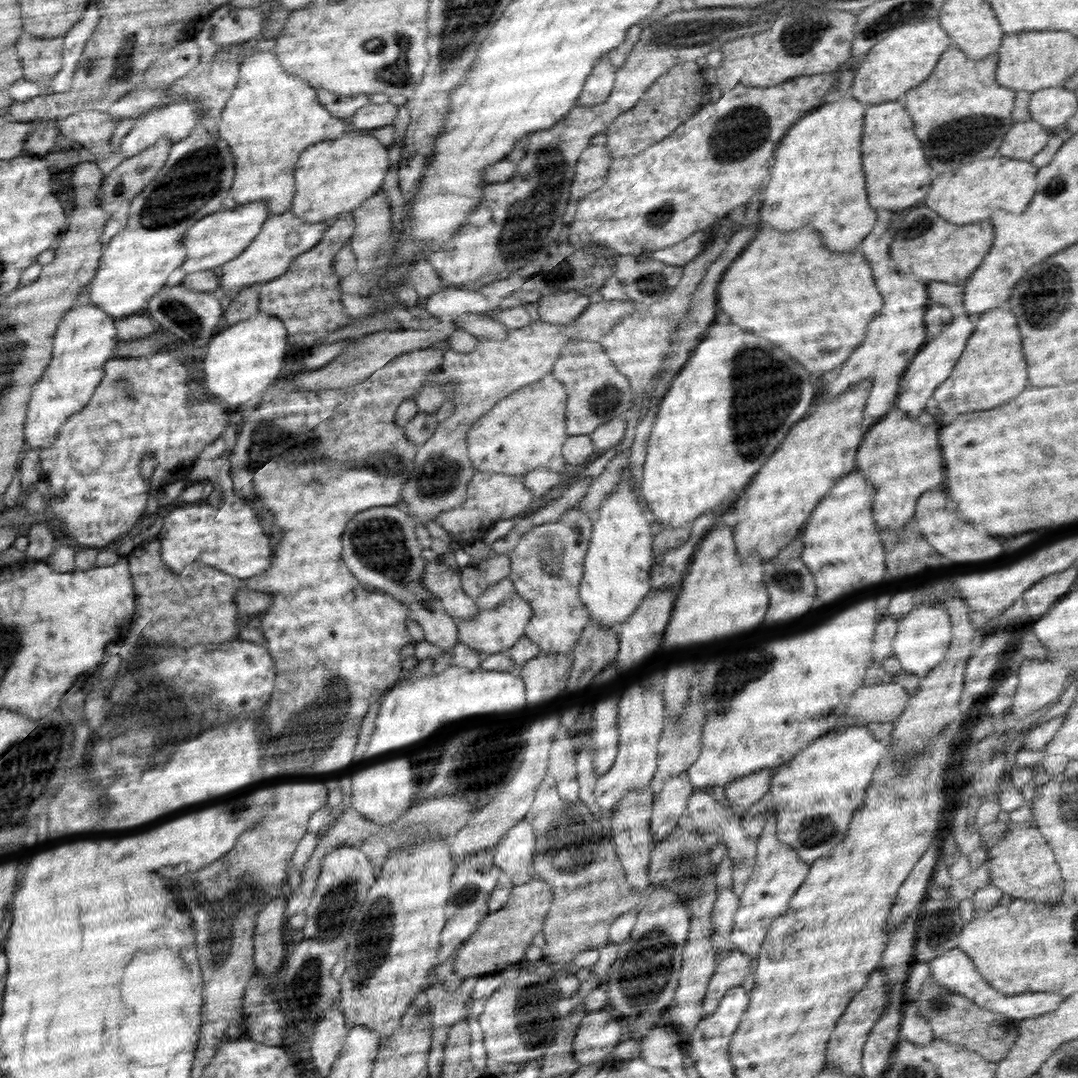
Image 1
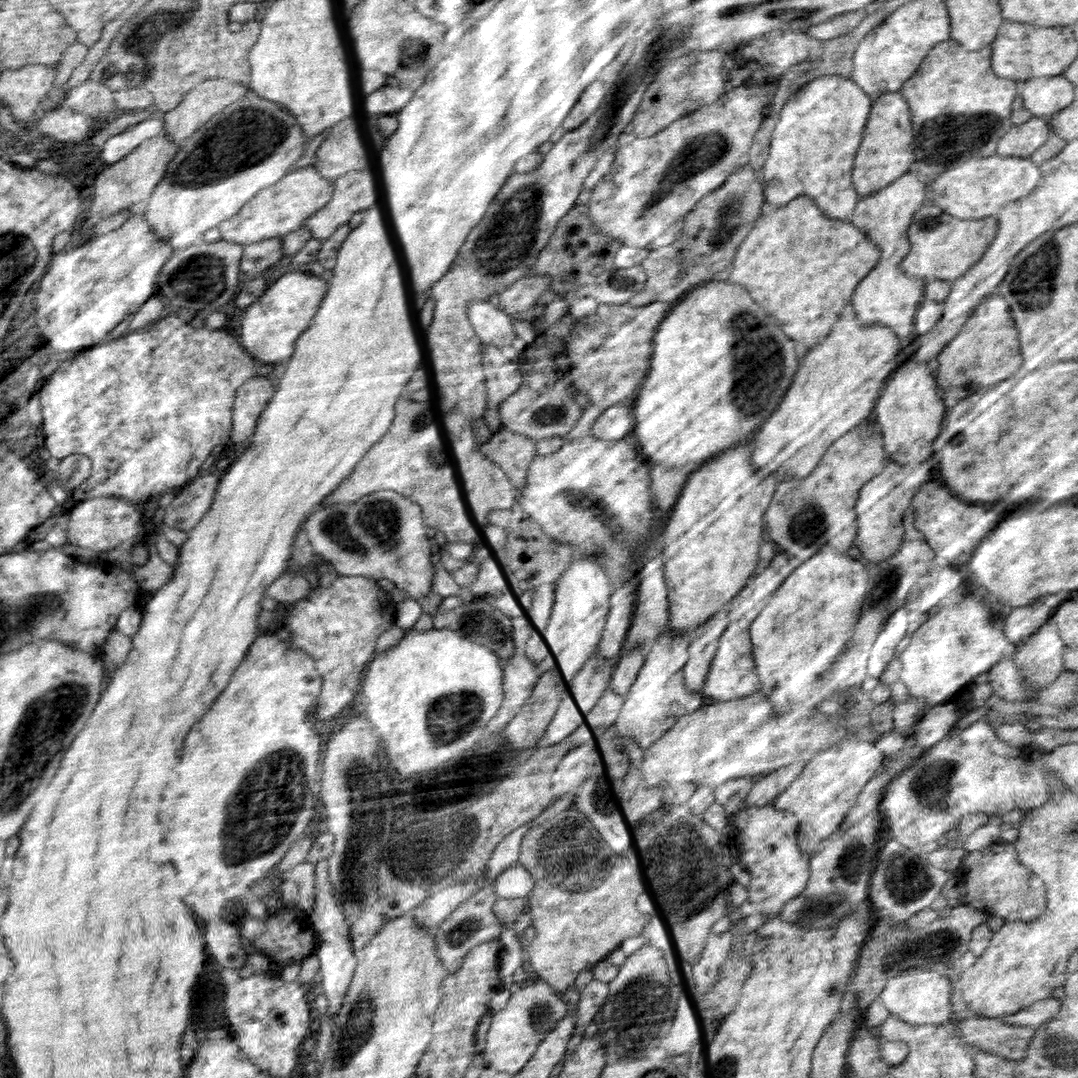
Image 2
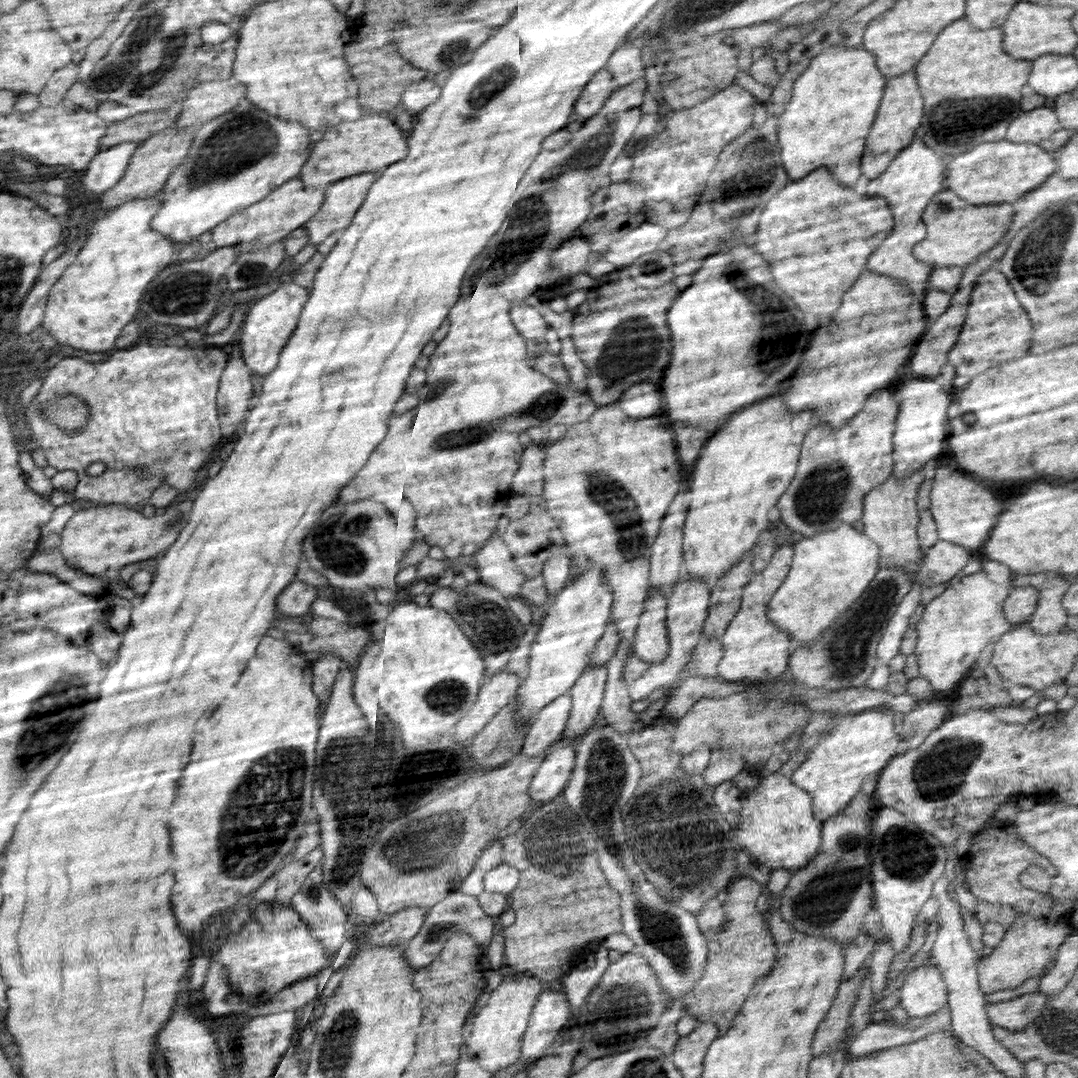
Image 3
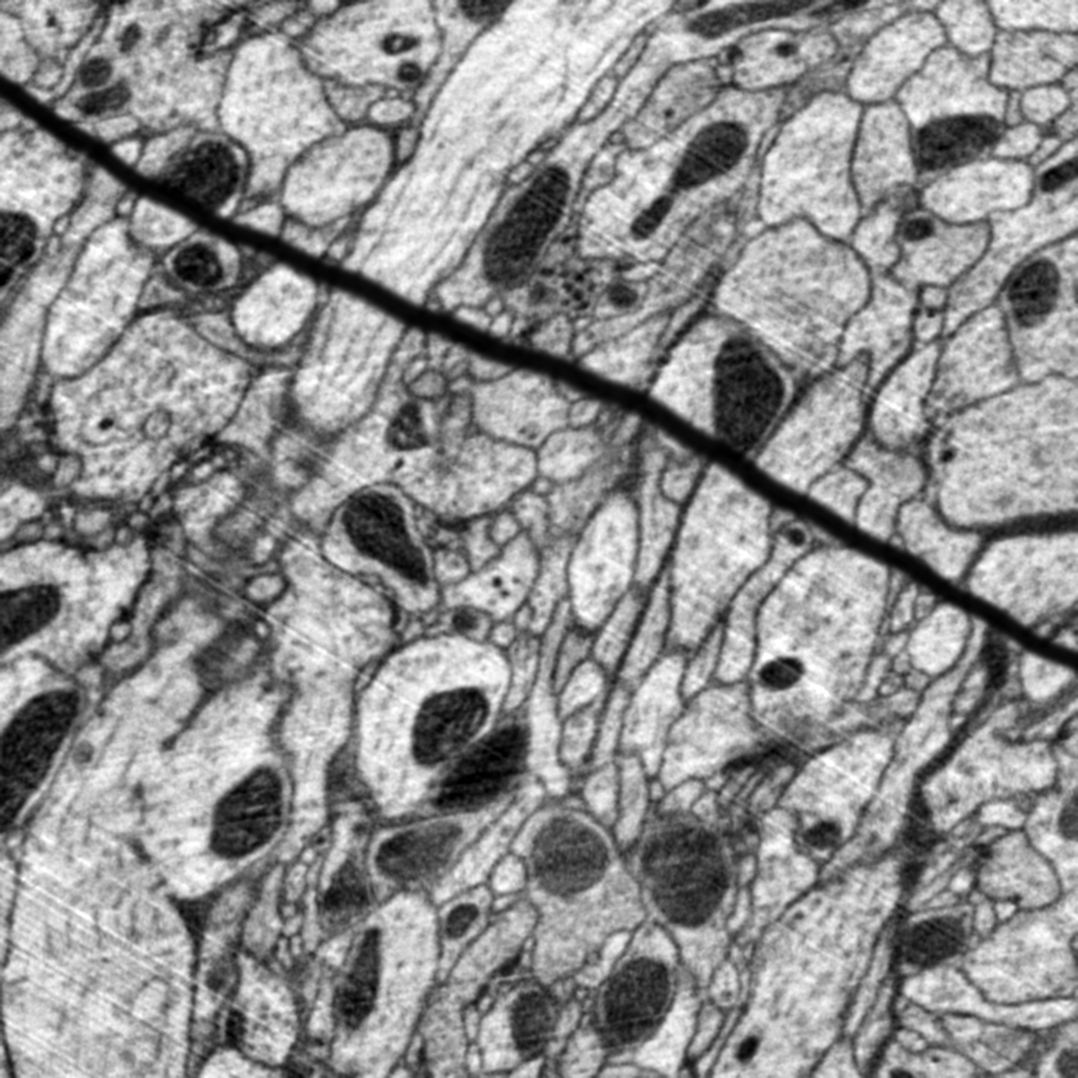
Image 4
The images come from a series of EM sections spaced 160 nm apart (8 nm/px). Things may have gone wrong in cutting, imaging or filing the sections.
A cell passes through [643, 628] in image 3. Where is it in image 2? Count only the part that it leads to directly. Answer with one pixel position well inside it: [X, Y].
[627, 671]

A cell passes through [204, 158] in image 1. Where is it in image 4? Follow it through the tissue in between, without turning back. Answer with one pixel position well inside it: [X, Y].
[204, 185]

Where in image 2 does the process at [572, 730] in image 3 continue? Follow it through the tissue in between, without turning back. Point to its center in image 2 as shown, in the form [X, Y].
[593, 680]

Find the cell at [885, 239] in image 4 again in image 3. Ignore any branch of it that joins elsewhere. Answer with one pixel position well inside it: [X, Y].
[917, 175]

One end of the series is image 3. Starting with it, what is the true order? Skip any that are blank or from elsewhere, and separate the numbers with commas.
3, 2, 4, 1

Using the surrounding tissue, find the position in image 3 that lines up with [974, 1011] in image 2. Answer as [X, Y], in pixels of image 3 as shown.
[982, 996]

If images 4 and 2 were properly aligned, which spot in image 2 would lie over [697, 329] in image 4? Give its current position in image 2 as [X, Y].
[697, 313]

